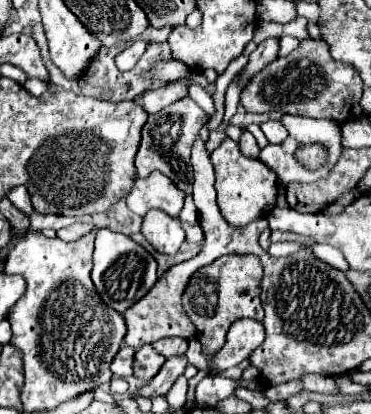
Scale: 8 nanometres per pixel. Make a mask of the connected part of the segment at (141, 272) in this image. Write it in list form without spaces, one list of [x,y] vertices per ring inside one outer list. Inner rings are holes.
[[[98,229],[96,233],[96,249],[94,249],[94,265],[92,265],[92,281],[102,297],[102,301],[116,309],[118,313],[124,313],[130,305],[134,305],[138,299],[142,299],[150,287],[156,283],[156,261],[148,251],[132,241],[130,237],[110,231],[110,229]]]

